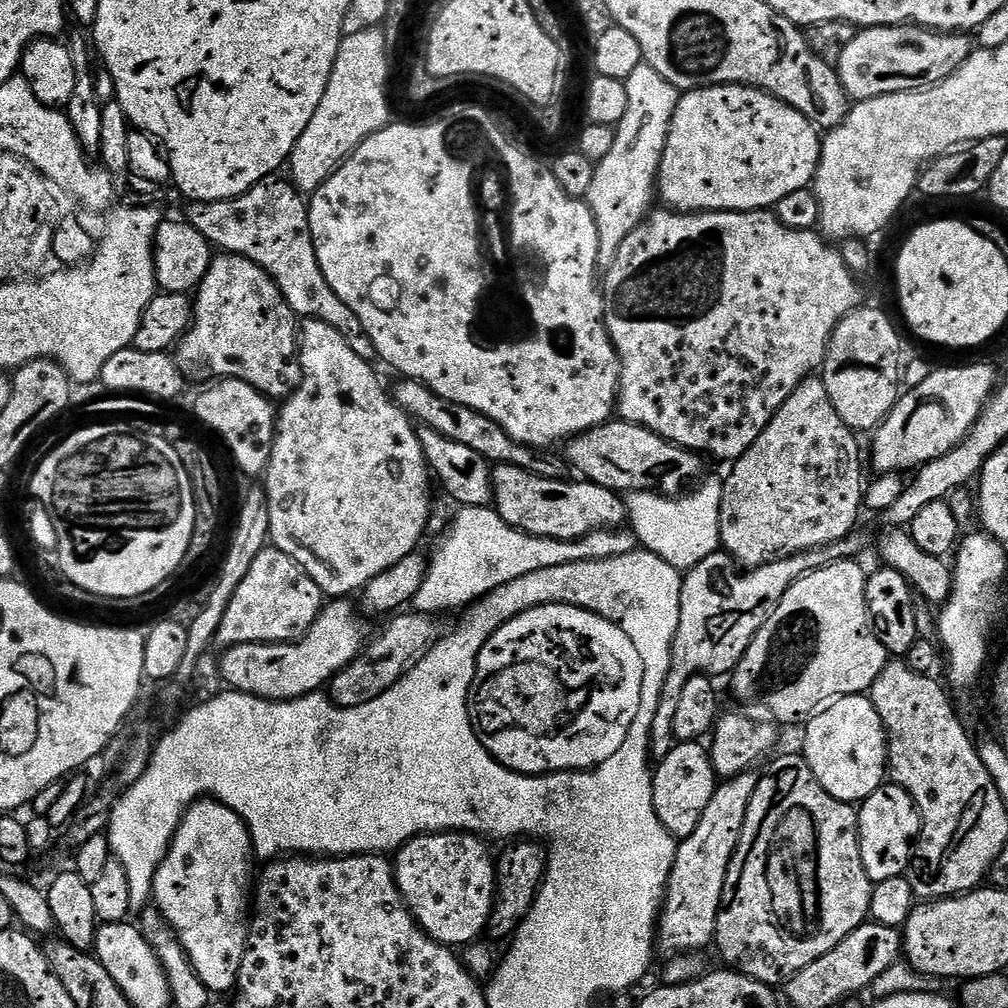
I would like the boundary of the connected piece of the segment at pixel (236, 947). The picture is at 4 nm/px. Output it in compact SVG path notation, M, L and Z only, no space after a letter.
M205 798L190 805L176 833L172 835L172 845L164 855L164 861L156 871L152 882L152 900L159 908L166 922L176 931L182 942L198 978L213 994L231 993L240 973L244 951L248 945L250 923L250 897L254 892L254 872L252 876L252 835L242 817L218 800Z

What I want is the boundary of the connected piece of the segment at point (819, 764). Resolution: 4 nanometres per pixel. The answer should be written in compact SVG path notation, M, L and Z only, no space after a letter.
M867 695L842 696L831 701L807 721L806 727L802 755L810 770L814 770L814 778L831 796L855 805L885 783L888 738L882 718Z

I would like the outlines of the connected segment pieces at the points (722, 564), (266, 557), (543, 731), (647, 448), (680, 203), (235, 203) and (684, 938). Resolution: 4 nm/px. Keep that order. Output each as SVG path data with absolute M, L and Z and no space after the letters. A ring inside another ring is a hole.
M859 535L847 536L825 548L815 548L809 552L799 552L796 556L787 556L760 568L741 571L727 552L717 550L702 562L683 573L680 586L680 621L676 637L672 643L672 665L670 674L660 691L658 710L651 716L650 756L659 762L670 754L677 743L674 734L674 710L678 710L678 698L682 698L682 686L690 678L698 675L719 678L735 673L738 662L746 654L750 642L762 630L766 618L783 602L786 590L794 586L807 572L825 568L835 560L851 560L859 557Z
M269 546L254 558L246 578L242 578L238 590L234 590L234 598L230 598L230 606L226 606L222 626L218 626L215 643L227 650L235 644L299 642L308 635L325 603L324 593L306 569L282 550Z
M543 604L537 608L526 610L522 614L515 616L510 622L506 622L494 633L486 642L486 646L482 646L482 650L476 659L476 673L472 679L472 690L468 694L468 717L472 719L472 729L476 732L476 737L482 742L482 746L494 759L512 769L513 772L522 772L530 776L539 776L549 772L571 772L573 770L587 770L595 768L601 764L606 758L610 758L618 750L618 746L622 746L622 742L626 742L626 734L630 730L630 726L634 722L634 718L640 715L640 703L642 702L642 686L644 685L644 671L642 670L642 654L638 654L638 649L634 647L634 642L630 642L630 638L621 628L619 628L613 620L608 620L604 616L598 615L585 608L578 606L570 606L569 604Z
M613 418L580 436L567 441L566 460L590 484L609 488L617 494L629 492L657 492L660 496L687 493L704 472L705 457L689 448L680 448L666 438L654 434L640 424ZM576 467L576 468L575 468ZM693 483L693 484L692 484ZM692 484L692 485L691 485Z
M747 84L695 88L681 95L670 122L658 177L658 196L678 212L758 212L771 209L786 194L809 187L820 165L821 129L794 106Z
M280 174L267 176L241 196L229 200L198 200L189 203L187 223L192 224L194 230L202 234L202 238L209 240L213 249L224 254L250 258L250 262L262 266L262 270L266 270L266 274L274 278L278 290L282 290L282 298L286 298L290 310L296 313L297 317L304 320L321 320L326 322L326 326L334 326L334 330L338 330L338 334L342 334L342 338L350 342L358 358L375 361L376 347L374 342L370 342L370 334L366 334L362 322L358 322L358 314L354 314L354 310L350 310L350 306L346 306L346 302L342 302L342 298L338 298L334 290L330 290L330 282L326 282L326 274L322 274L322 266L318 266L318 254L314 250L314 238L310 234L305 197L296 189L291 179L284 177L283 180L282 177Z
M755 771L739 772L737 776L729 776L717 787L714 798L710 798L710 806L702 810L702 818L698 818L698 826L689 836L679 841L672 873L664 894L664 903L658 917L658 948L667 954L696 954L713 943L716 938L716 919L720 909L722 890L726 882L726 874L730 862L736 853L736 847L742 834L742 826L746 822L746 810L750 806L750 798L754 798L754 790L758 786L760 776Z

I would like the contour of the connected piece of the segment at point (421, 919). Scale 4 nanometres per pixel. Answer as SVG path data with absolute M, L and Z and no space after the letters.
M426 832L406 841L395 853L396 885L402 898L423 932L439 944L467 946L479 941L487 929L492 904L496 901L496 860L484 844L487 843L471 832Z

